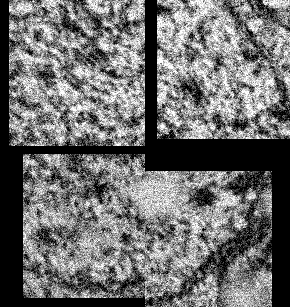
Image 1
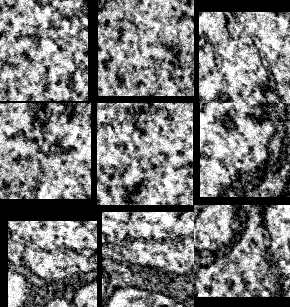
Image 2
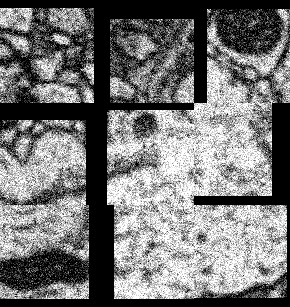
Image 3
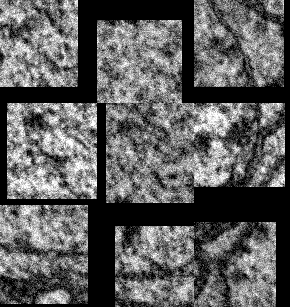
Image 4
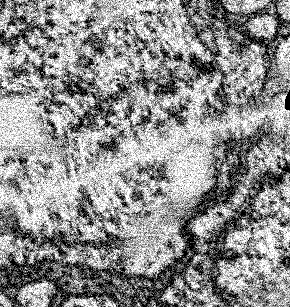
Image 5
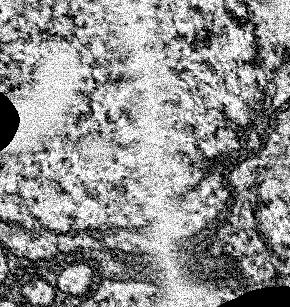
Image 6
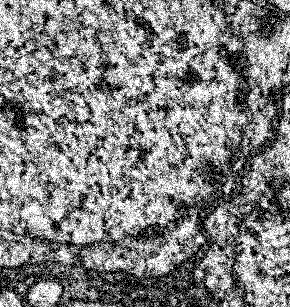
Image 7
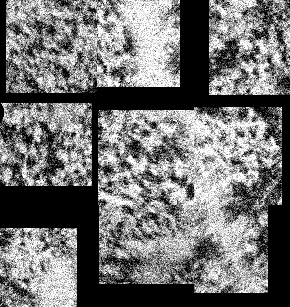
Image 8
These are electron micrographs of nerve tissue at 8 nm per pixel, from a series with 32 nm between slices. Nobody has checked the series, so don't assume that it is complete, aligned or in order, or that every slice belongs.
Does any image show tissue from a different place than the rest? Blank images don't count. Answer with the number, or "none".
3

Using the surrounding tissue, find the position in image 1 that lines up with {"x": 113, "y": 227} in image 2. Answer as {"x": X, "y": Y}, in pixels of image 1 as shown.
{"x": 143, "y": 260}

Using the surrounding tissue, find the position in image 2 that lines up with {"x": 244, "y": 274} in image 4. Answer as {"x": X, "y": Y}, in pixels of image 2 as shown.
{"x": 286, "y": 218}

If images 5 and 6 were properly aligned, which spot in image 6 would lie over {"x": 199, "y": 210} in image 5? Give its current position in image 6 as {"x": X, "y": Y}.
{"x": 234, "y": 165}

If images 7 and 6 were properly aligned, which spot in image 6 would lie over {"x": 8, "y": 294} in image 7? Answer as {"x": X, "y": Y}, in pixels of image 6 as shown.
{"x": 40, "y": 283}

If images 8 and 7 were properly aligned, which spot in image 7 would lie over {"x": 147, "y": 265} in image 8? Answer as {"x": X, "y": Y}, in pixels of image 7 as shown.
{"x": 100, "y": 244}

